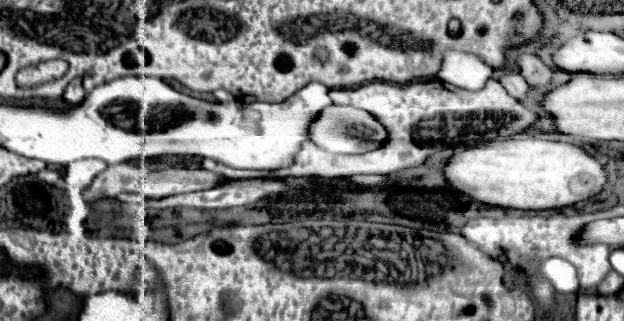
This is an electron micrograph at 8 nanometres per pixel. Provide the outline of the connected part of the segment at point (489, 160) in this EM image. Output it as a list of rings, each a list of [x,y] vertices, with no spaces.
[[[480,141],[446,159],[444,181],[458,193],[484,205],[510,209],[556,209],[584,201],[600,193],[606,183],[602,165],[580,147],[560,141]]]

